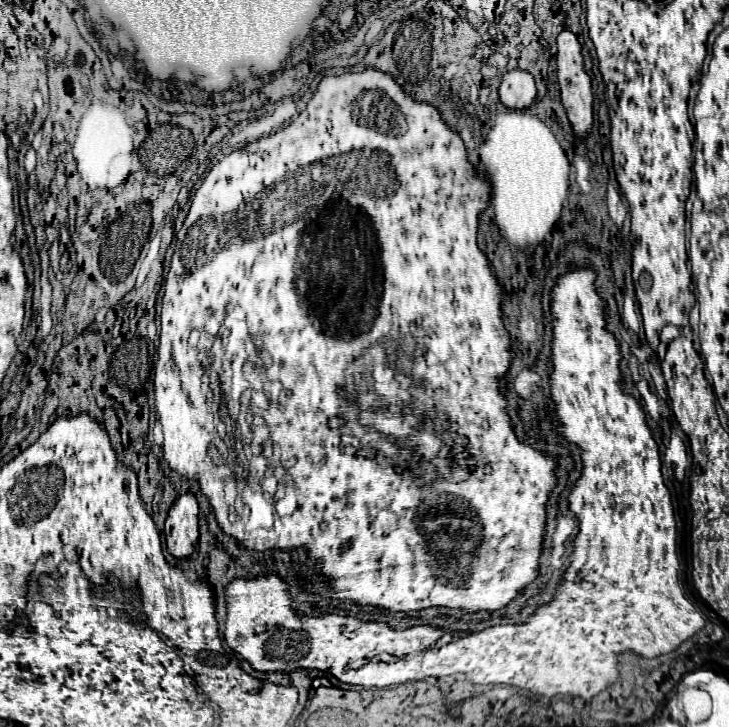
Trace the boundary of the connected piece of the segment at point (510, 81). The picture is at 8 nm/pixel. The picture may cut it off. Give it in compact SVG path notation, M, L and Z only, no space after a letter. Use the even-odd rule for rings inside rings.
M523 70L505 72L501 88L499 88L499 98L507 108L513 108L513 110L529 108L537 98L533 76Z

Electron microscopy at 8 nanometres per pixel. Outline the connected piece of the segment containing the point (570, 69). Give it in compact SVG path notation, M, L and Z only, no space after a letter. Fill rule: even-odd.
M565 26L563 32L557 36L557 78L561 88L561 102L567 110L567 116L573 124L573 130L579 136L587 136L593 124L593 94L591 94L591 78L583 68L583 56L581 56L581 44L573 32Z

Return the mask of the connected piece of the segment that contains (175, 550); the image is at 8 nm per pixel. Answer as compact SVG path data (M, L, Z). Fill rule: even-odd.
M191 492L177 496L165 520L167 548L175 558L191 556L199 540L199 504Z

